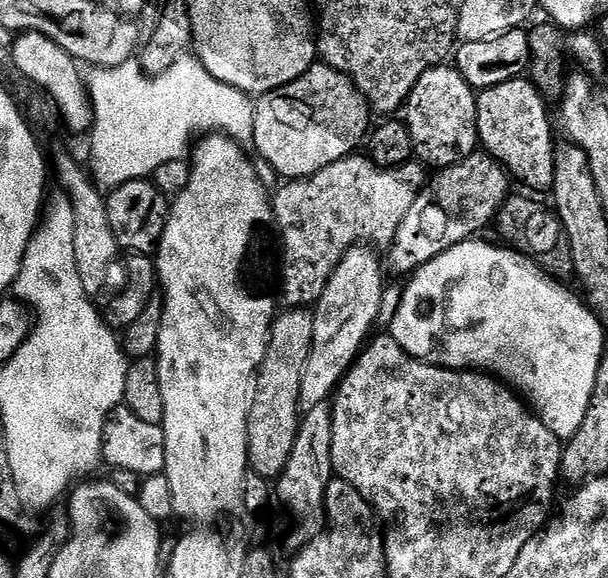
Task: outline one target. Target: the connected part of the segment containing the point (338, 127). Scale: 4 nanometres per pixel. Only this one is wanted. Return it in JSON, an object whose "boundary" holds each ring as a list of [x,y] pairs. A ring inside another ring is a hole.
{"boundary":[[[316,63],[305,75],[284,85],[278,96],[265,93],[255,101],[253,149],[280,178],[306,179],[342,157],[352,156],[368,136],[371,117],[371,106],[346,73]]]}

